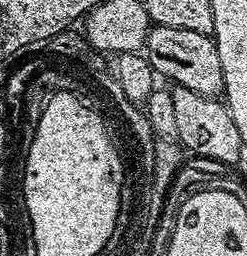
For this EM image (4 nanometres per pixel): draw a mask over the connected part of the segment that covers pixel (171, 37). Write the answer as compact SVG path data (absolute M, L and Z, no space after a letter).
M153 25L148 31L142 53L161 79L169 78L172 84L190 88L190 92L198 92L207 98L223 95L222 64L218 60L215 41L209 35L190 32L190 28Z

